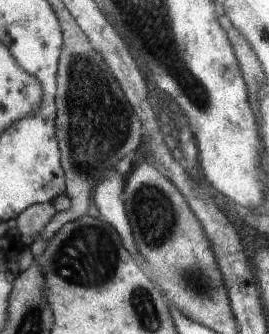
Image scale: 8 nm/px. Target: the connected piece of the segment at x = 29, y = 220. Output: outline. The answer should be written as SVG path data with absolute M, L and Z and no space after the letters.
M48 202L28 206L24 212L20 212L16 216L16 226L26 242L25 246L32 243L32 240L46 228L46 224L52 220L52 216L56 213L53 203Z

